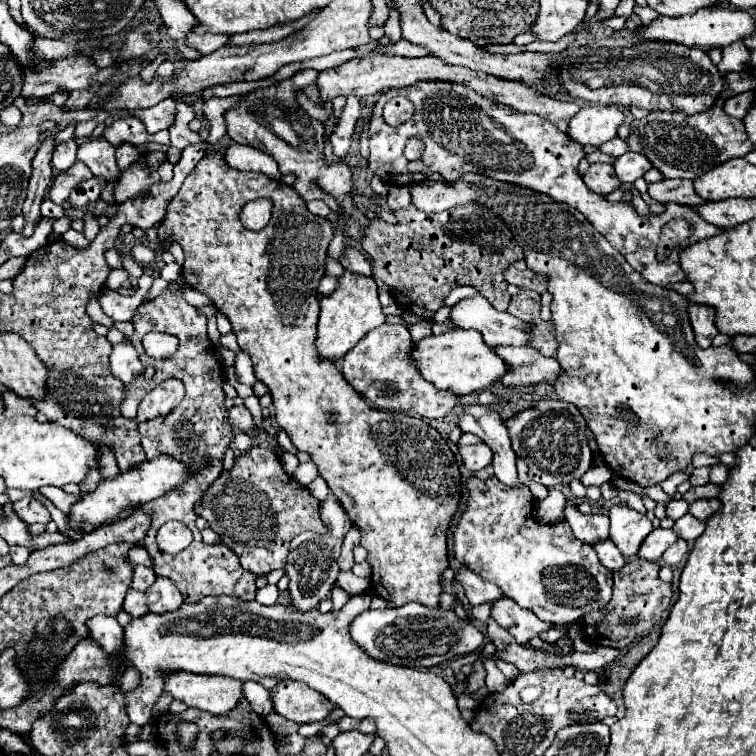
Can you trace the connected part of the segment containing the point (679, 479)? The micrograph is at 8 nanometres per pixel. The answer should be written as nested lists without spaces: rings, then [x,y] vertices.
[[[677,472],[669,476],[665,481],[661,482],[660,485],[665,493],[672,496],[677,492],[677,487],[688,479],[689,476],[684,472]]]

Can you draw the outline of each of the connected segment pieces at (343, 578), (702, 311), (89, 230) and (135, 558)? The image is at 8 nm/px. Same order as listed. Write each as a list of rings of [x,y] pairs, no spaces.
[[[345,571],[345,573],[341,573],[339,579],[337,579],[337,583],[339,583],[349,595],[355,595],[355,593],[365,591],[365,589],[369,587],[369,581],[363,579],[363,577],[353,575],[353,571]]]
[[[689,303],[687,313],[689,313],[689,323],[693,327],[697,345],[703,349],[711,347],[711,341],[719,333],[715,327],[715,311],[711,307],[705,307],[705,305]]]
[[[87,211],[87,213],[83,215],[83,221],[85,221],[85,227],[83,227],[83,235],[85,235],[89,241],[93,241],[93,239],[97,237],[97,233],[99,233],[101,225],[99,225],[97,217],[95,217],[91,211]]]
[[[135,545],[135,547],[129,549],[127,563],[129,563],[129,565],[139,565],[139,563],[141,563],[141,565],[145,565],[145,567],[153,567],[153,559],[151,559],[151,555],[149,555],[147,549],[141,547],[141,545]]]

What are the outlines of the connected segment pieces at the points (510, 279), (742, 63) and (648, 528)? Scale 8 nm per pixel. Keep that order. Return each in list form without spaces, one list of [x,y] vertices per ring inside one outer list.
[[[523,259],[515,261],[505,269],[505,281],[509,285],[517,285],[519,289],[533,289],[537,293],[547,291],[547,275],[539,275],[531,271]]]
[[[743,41],[727,45],[723,49],[723,59],[717,65],[717,69],[719,69],[721,75],[727,75],[731,71],[743,71],[747,67],[749,67],[749,51],[747,51],[747,47],[745,47]]]
[[[613,505],[609,509],[609,539],[619,547],[623,555],[635,555],[643,539],[653,531],[653,525],[647,515],[629,509],[627,505]]]

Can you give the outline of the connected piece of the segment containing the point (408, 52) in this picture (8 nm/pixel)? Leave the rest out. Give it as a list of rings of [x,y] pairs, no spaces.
[[[401,39],[401,41],[395,45],[388,44],[386,46],[380,46],[377,51],[404,57],[425,57],[425,55],[431,55],[427,49],[423,49],[423,47],[419,47],[419,45],[413,45],[413,43],[409,43],[405,39]]]

